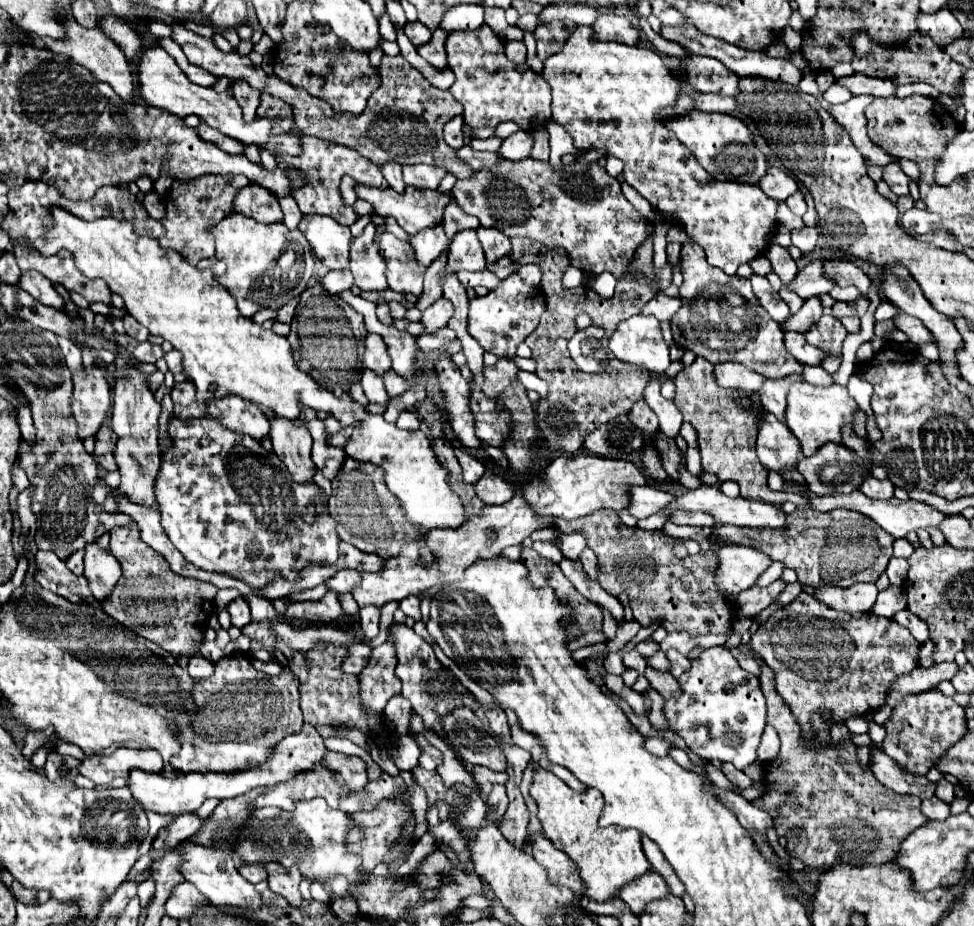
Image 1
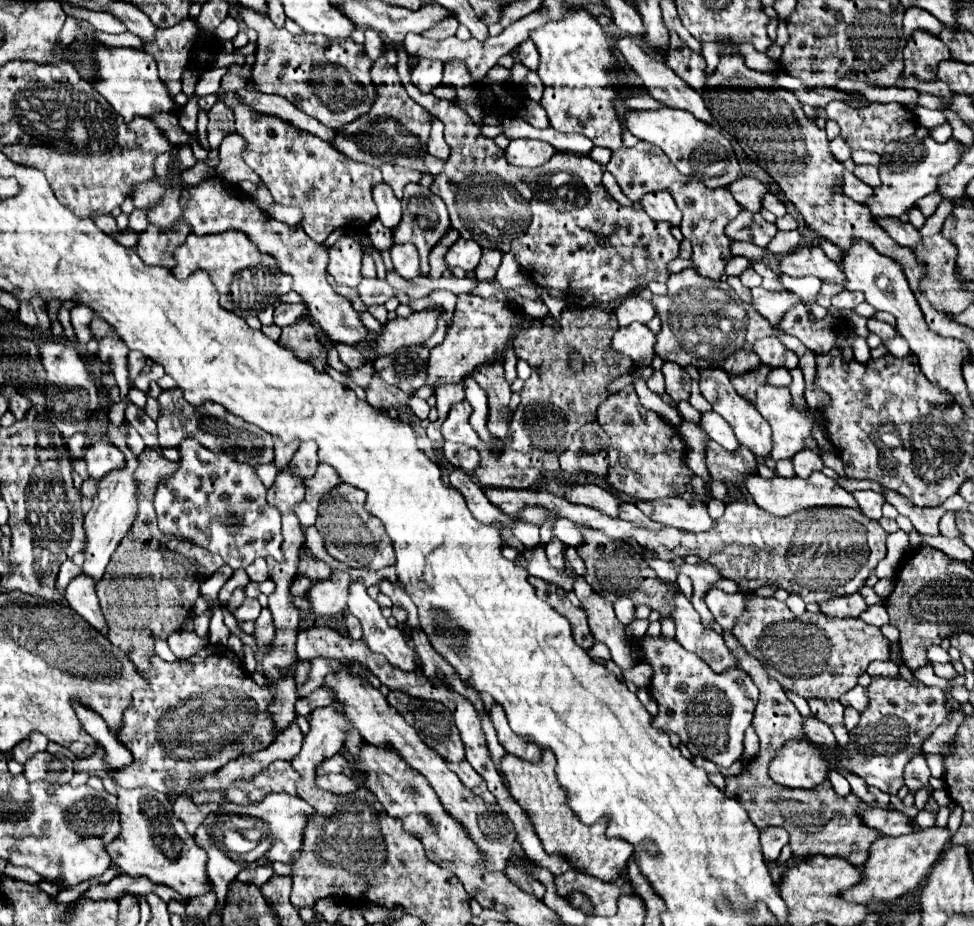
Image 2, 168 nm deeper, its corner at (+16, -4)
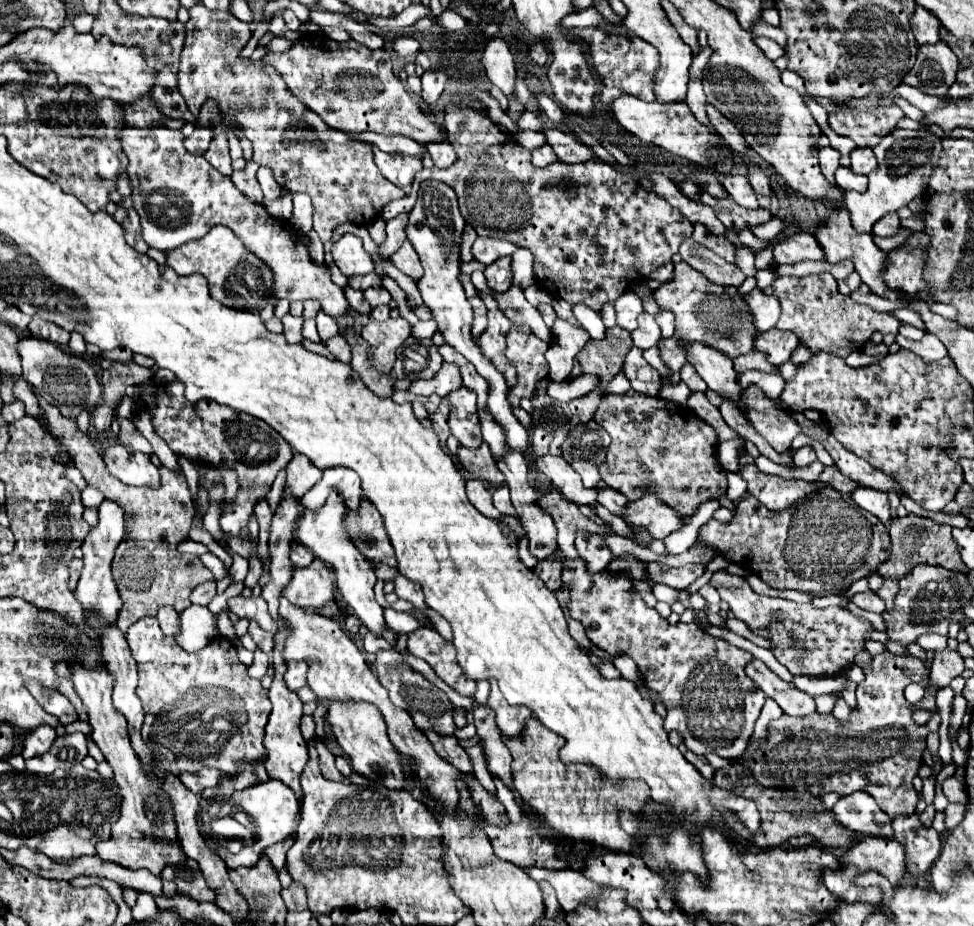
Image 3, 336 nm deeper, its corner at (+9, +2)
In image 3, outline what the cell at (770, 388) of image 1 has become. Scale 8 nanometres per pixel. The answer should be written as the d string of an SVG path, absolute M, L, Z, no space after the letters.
M753 350L751 354L745 354L745 356L739 356L733 360L735 364L735 372L737 374L743 374L747 370L761 370L761 372L775 372L777 366L771 366L767 362L767 354L759 354L759 350Z

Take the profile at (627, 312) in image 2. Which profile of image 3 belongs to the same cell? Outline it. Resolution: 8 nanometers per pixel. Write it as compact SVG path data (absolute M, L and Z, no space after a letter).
M627 290L615 300L615 310L617 310L617 324L631 332L637 326L637 316L643 312L643 302L633 292Z

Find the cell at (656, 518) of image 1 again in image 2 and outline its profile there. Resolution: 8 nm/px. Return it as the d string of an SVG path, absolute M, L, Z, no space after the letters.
M660 498L652 502L636 502L636 506L654 522L674 526L686 532L704 532L712 528L714 520L706 512L706 504L684 498Z

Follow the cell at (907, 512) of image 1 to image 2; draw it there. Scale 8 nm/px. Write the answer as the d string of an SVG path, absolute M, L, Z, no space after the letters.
M812 472L806 480L798 478L798 476L794 476L794 478L750 476L750 478L746 478L746 490L762 510L766 510L774 516L788 516L792 512L800 512L800 510L814 508L814 506L856 508L856 500L852 498L852 494L846 492L844 488L840 488L832 478L826 478L822 472Z

